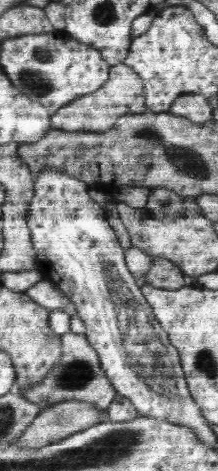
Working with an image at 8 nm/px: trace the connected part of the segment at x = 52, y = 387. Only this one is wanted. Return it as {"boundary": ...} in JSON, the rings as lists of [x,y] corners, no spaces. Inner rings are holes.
{"boundary":[[[66,333],[61,335],[61,357],[45,374],[41,381],[34,382],[22,390],[23,400],[34,405],[59,404],[68,400],[84,400],[94,405],[94,409],[106,411],[116,396],[116,390],[102,370],[98,353],[87,342],[86,335]]]}

